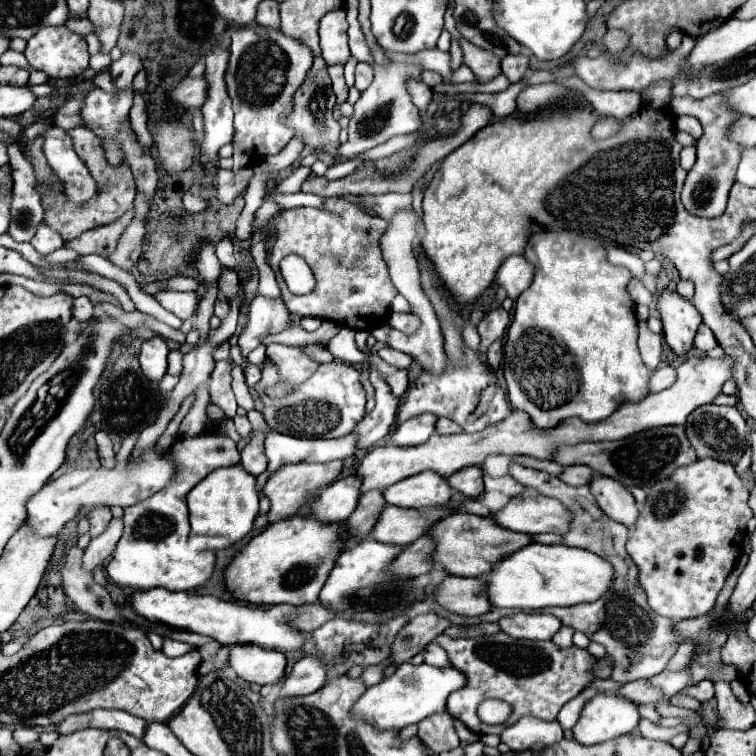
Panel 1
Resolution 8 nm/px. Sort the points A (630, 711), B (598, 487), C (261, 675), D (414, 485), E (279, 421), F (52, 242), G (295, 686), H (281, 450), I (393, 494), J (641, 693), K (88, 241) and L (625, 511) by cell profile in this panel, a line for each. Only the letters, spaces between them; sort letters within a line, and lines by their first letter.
A
B L
C
D I
E
F
G
H
J
K

